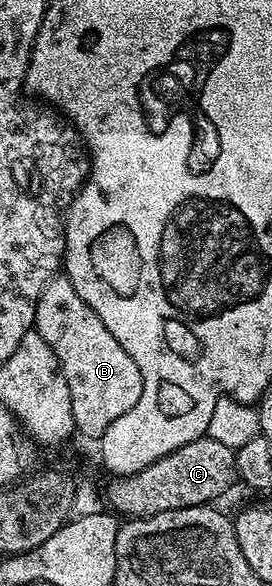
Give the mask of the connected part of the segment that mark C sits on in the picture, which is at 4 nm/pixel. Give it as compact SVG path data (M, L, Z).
M206 437L194 439L161 457L145 469L141 469L132 475L120 475L112 478L111 484L105 487L105 503L114 514L131 519L144 519L147 515L156 515L162 511L172 511L182 507L201 507L214 504L231 486L236 486L235 473L236 448L229 445L221 445L221 441L213 441Z

